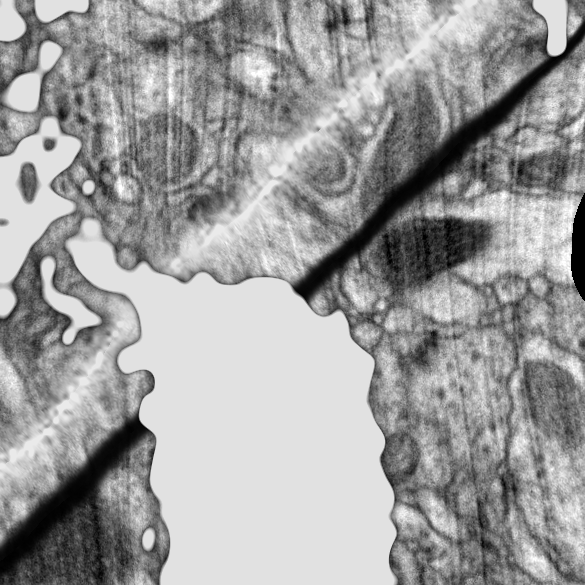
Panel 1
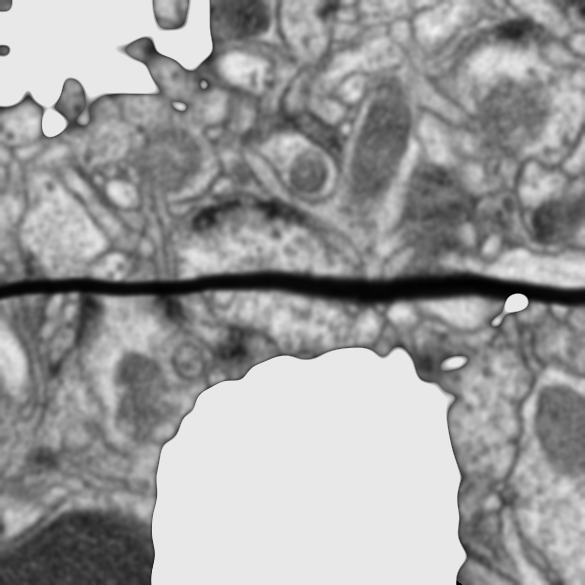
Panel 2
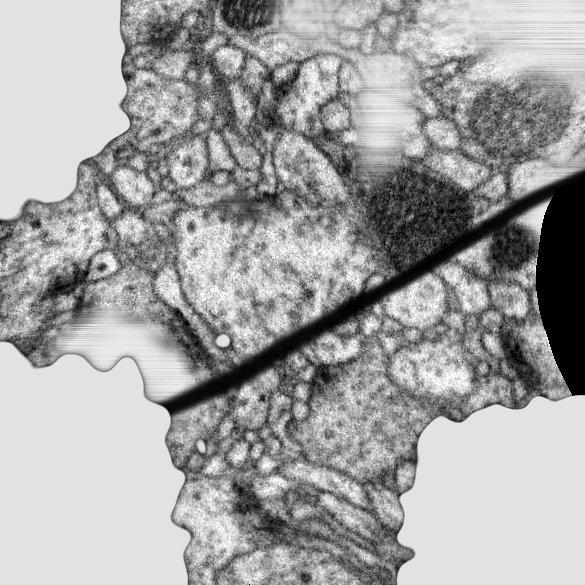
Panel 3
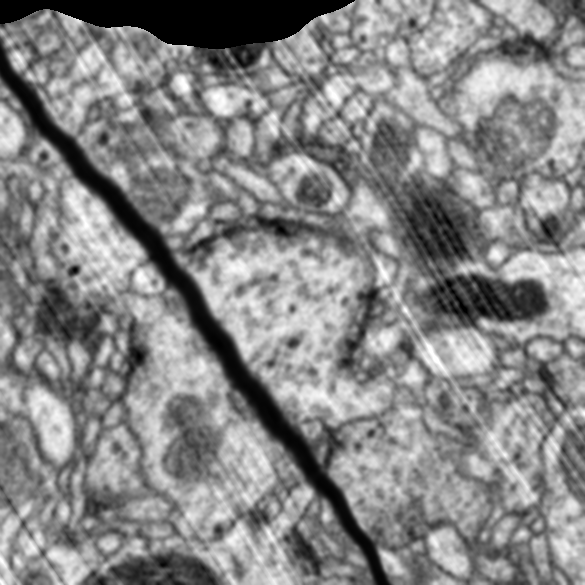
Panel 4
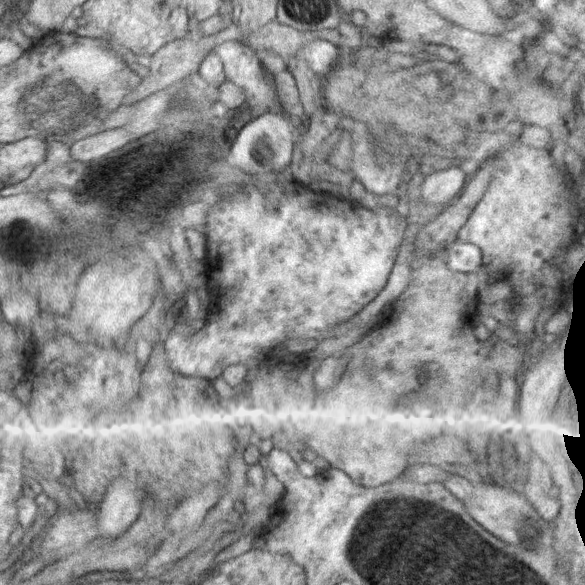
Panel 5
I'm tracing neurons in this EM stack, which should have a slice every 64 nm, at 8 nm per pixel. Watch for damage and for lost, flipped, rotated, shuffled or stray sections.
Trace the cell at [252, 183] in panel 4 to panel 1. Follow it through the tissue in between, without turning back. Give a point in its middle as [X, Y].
[403, 171]

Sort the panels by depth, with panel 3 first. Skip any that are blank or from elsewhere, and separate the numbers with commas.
3, 5, 4, 2, 1

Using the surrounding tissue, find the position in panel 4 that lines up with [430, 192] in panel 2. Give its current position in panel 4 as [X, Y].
[436, 201]

